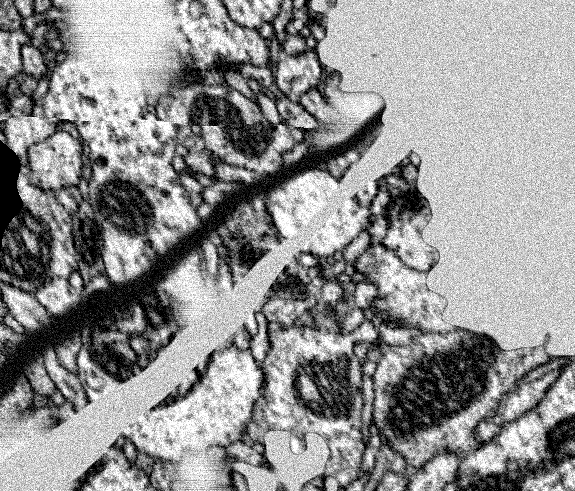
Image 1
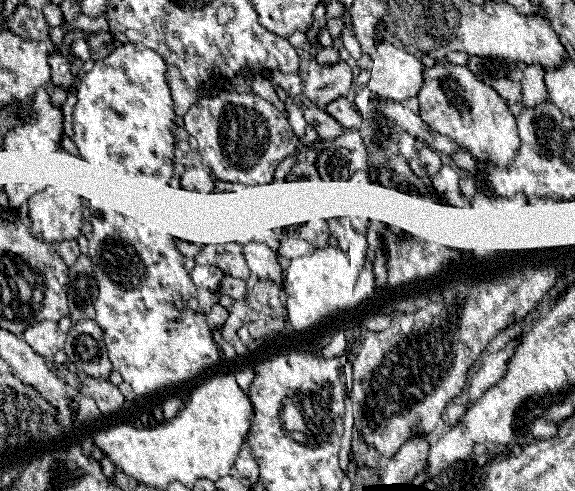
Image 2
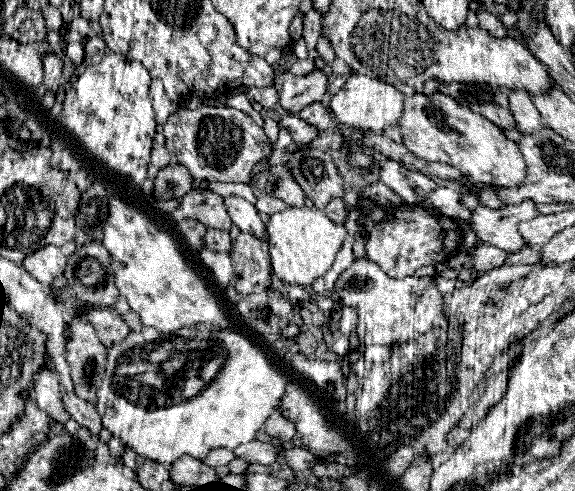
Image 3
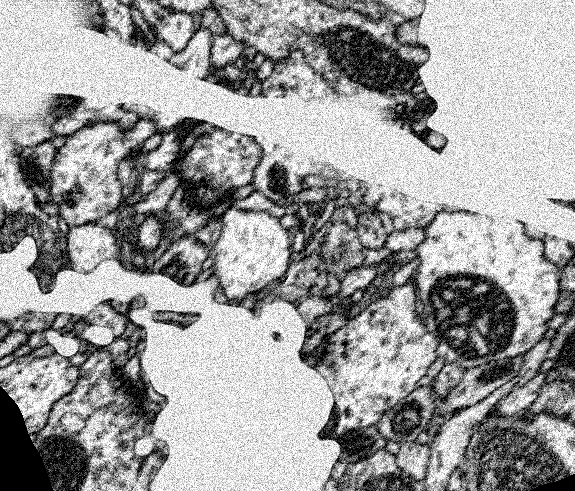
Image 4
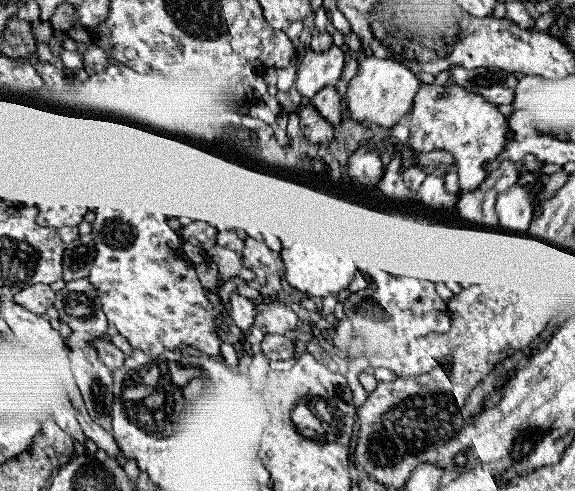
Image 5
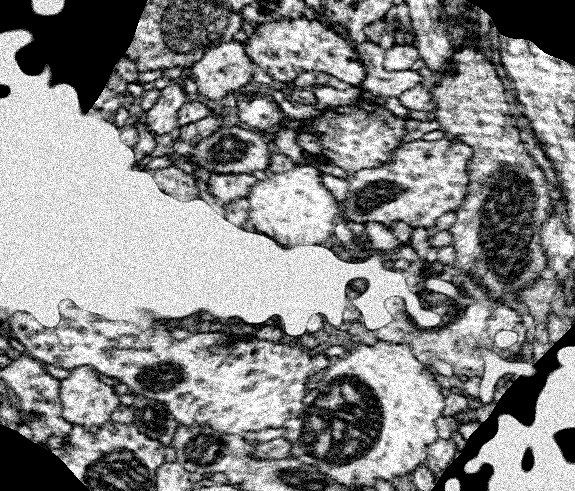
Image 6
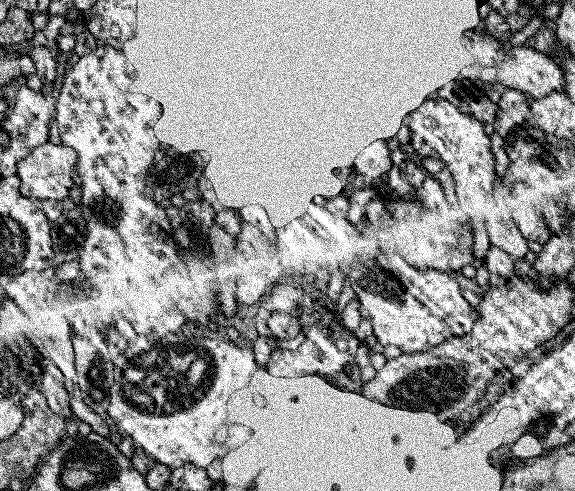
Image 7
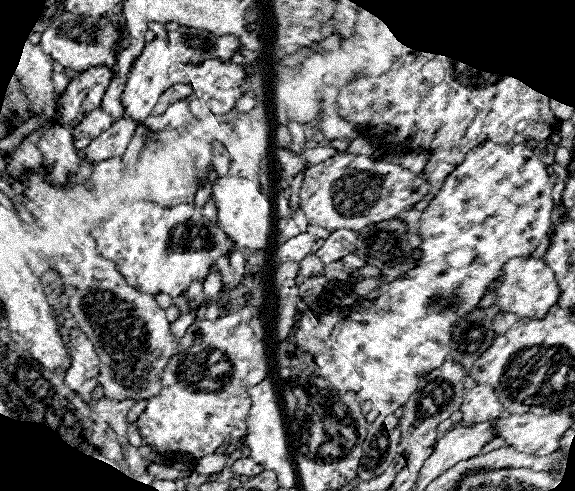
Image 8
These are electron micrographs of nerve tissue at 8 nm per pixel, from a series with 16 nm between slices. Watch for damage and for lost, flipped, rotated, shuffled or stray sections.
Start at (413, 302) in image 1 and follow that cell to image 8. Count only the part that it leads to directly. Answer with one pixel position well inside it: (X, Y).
(154, 248)

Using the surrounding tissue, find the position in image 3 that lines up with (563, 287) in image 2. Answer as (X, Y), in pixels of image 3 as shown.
(569, 308)

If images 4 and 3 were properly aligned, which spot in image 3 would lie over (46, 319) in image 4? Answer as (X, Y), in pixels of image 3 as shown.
(331, 31)

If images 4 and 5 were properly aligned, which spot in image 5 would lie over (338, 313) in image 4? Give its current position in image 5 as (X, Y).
(215, 283)

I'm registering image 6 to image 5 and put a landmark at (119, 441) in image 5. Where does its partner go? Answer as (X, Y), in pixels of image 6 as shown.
(355, 485)

